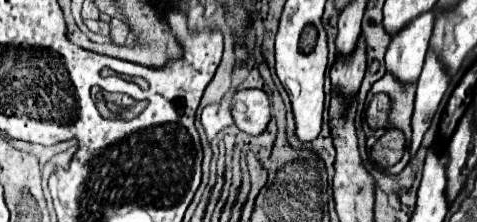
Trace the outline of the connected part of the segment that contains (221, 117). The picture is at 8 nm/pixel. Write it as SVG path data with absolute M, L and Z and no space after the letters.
M209 104L209 106L205 106L203 114L201 114L201 124L207 132L207 138L213 140L223 128L233 124L231 108L227 104Z

